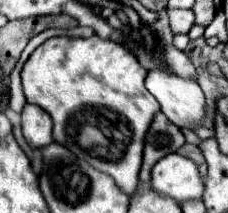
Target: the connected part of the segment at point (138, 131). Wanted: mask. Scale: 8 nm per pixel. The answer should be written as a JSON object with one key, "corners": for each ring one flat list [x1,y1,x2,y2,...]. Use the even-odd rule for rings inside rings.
{"corners":[[97,35,89,39,73,39,73,37,51,37,43,45,39,45,21,71,21,83,27,97,27,103,33,103,45,109,53,119,53,139,61,145,67,145,75,155,85,159,95,169,111,175,121,191,133,195,139,187,139,169,141,169,141,153,145,145,145,133,159,111,157,99,145,89,143,81,147,71,139,65,139,61,129,53,123,45,99,39],[85,107,105,107,107,111,115,111,115,127,123,131,121,155,119,163,111,163,101,157,93,157,89,151,79,149,75,143,67,139,67,123,69,119]]}

